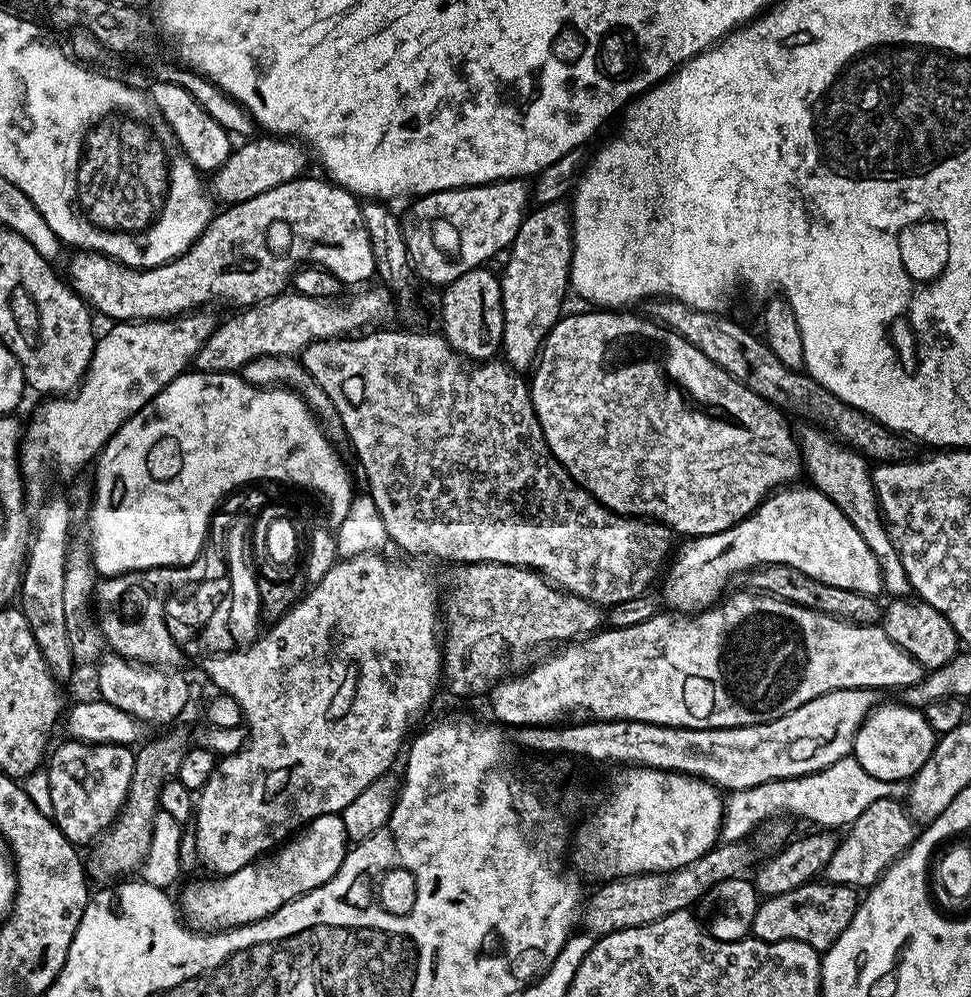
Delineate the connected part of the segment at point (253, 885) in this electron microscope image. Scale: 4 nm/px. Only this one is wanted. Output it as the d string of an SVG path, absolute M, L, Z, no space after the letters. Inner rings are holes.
M339 814L314 818L287 842L252 864L242 866L242 870L229 876L212 878L216 880L200 880L190 885L181 894L180 900L178 896L183 919L196 930L223 930L258 922L291 900L297 900L310 890L330 882L330 878L334 878L342 866L349 847L346 826L342 826Z

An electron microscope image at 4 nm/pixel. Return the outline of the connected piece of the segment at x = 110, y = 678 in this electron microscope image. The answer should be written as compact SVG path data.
M115 654L102 655L96 670L99 699L108 701L145 725L168 724L188 704L188 684L183 674L176 672L180 670L168 666L141 666Z

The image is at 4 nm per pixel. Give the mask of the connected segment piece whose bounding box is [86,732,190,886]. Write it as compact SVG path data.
M168 732L165 736L146 740L135 749L133 777L130 778L128 796L120 811L112 824L87 849L88 856L86 852L87 879L92 882L97 880L97 885L100 886L108 886L121 878L131 877L143 864L150 850L154 818L160 811L162 786L167 780L178 776L183 756L190 749L190 742L180 732Z

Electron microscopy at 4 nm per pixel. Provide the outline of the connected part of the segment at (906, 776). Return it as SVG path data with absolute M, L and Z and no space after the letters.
M903 702L884 704L872 709L852 743L852 752L867 774L882 780L911 781L930 758L938 733L926 722L923 711L910 708Z

